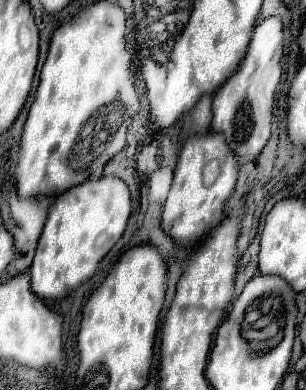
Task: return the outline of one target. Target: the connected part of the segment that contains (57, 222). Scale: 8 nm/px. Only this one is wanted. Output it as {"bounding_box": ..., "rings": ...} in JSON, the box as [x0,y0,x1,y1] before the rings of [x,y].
{"bounding_box":[30,177,130,299],"rings":[[[118,177],[90,179],[58,195],[48,211],[48,219],[30,267],[32,291],[42,299],[60,299],[90,279],[100,259],[122,237],[130,213],[130,189]]]}

